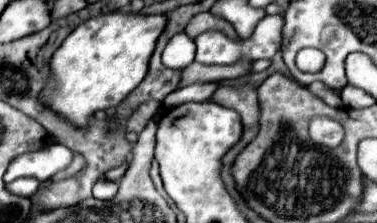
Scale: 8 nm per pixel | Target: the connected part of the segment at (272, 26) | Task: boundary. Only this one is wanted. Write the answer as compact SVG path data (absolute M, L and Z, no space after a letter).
M265 16L253 30L249 38L237 38L231 40L221 30L207 30L195 38L197 54L195 60L201 64L235 64L239 60L261 60L261 58L273 58L273 54L281 48L281 30L283 30L283 16Z

